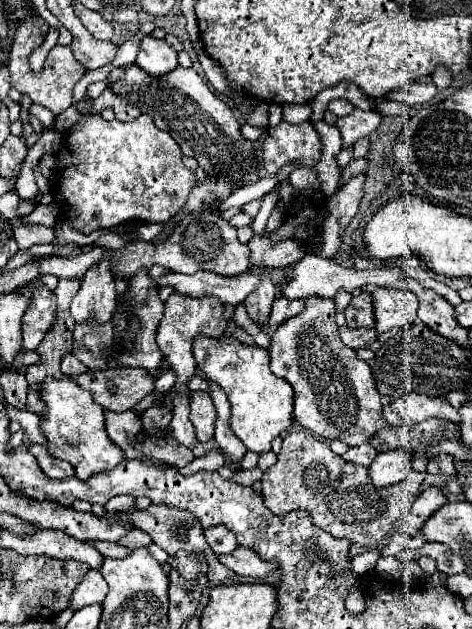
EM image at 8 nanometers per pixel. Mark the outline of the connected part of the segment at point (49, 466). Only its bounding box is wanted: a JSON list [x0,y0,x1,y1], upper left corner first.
[30,445,74,479]

